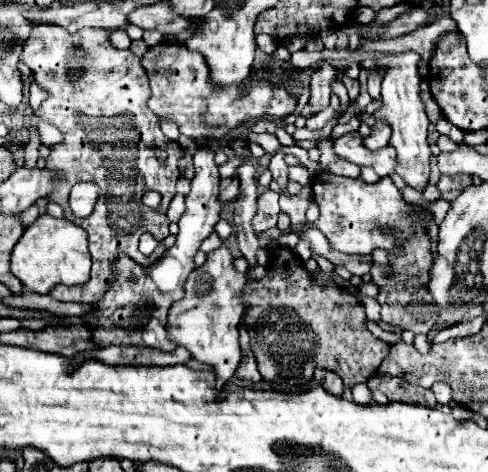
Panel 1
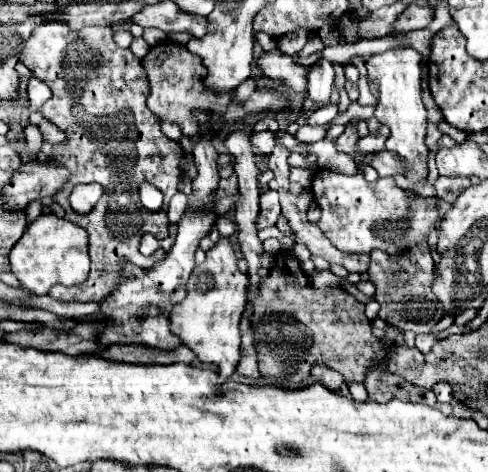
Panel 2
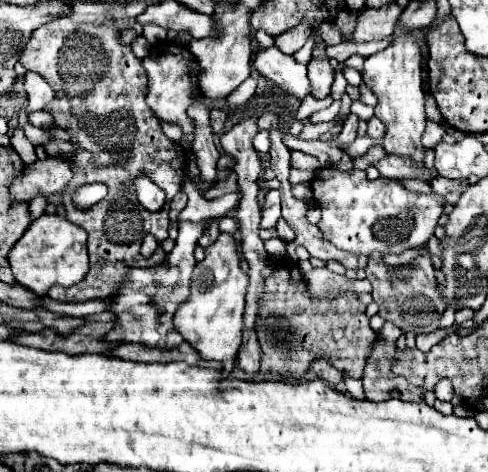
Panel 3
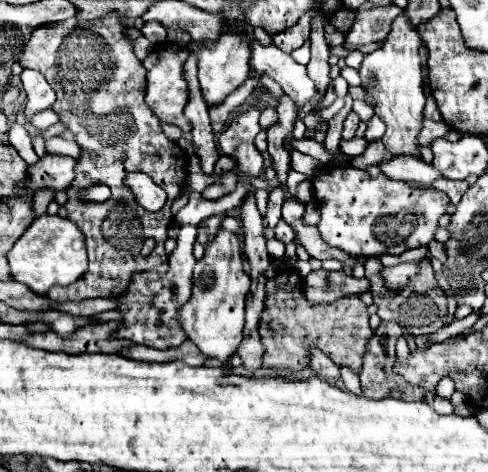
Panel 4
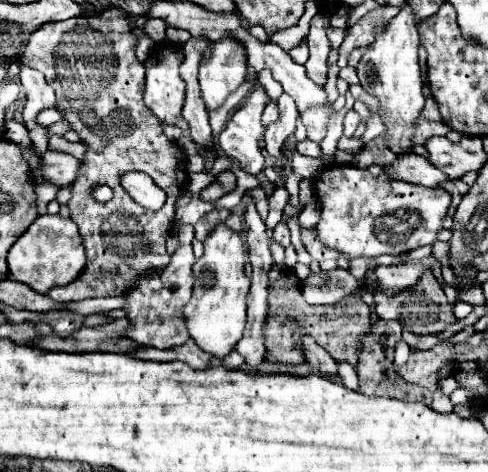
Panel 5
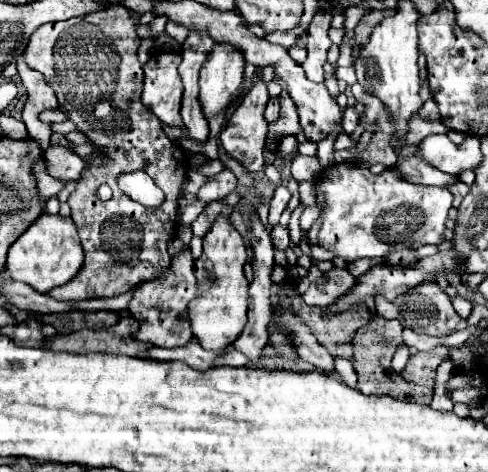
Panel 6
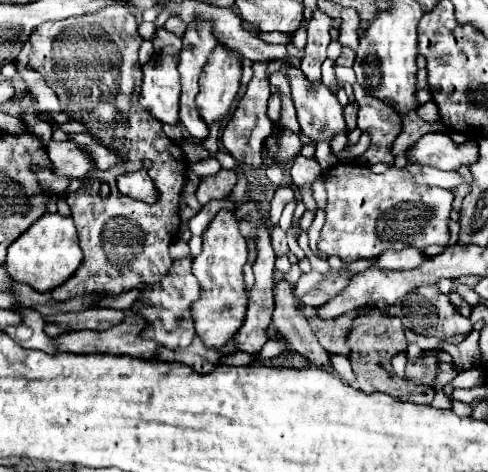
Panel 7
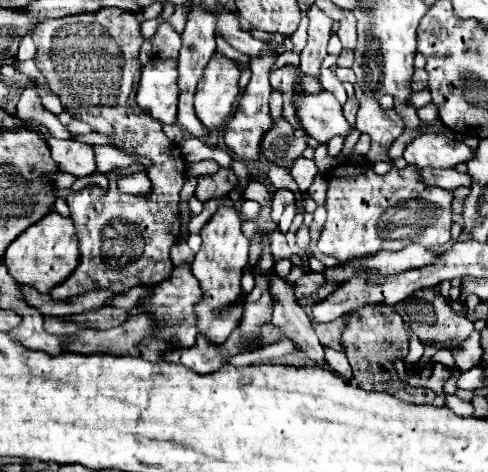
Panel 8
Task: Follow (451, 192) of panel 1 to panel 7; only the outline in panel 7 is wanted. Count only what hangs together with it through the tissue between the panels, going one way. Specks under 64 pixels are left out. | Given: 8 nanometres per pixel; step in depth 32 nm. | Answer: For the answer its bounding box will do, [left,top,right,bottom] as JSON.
[452,183,471,212]

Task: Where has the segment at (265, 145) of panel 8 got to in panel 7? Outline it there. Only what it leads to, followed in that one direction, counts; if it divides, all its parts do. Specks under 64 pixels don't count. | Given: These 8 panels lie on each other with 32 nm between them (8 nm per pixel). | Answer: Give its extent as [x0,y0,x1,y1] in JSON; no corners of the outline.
[264,130,302,164]

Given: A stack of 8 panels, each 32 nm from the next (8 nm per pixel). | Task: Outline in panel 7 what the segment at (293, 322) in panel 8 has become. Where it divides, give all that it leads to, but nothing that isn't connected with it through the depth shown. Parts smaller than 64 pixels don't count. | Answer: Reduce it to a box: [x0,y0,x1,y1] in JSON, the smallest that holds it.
[272,280,332,370]

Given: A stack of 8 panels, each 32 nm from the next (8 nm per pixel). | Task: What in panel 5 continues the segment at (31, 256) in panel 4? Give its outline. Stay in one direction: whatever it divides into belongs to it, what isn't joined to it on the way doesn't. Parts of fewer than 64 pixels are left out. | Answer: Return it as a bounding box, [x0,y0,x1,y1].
[8,216,86,294]

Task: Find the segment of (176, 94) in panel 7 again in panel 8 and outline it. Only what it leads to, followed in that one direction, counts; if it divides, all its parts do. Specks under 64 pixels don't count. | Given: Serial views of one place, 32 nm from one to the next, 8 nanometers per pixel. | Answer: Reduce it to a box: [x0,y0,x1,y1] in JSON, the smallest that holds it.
[138,56,178,124]

